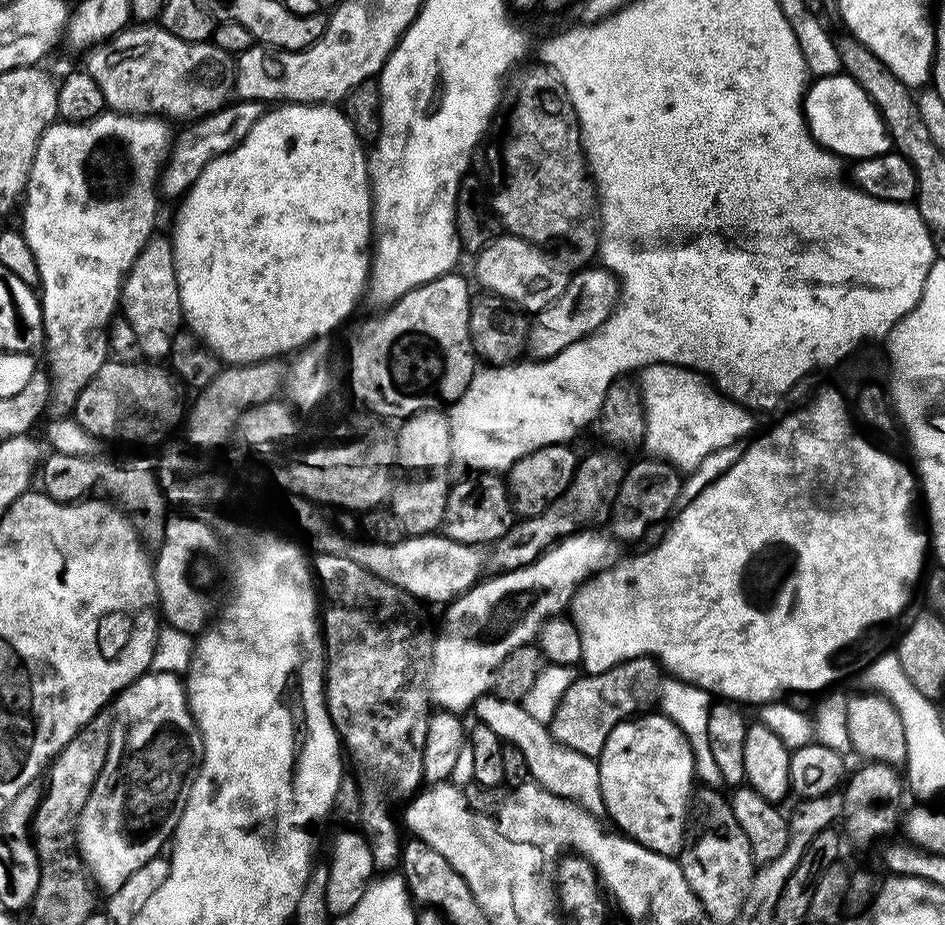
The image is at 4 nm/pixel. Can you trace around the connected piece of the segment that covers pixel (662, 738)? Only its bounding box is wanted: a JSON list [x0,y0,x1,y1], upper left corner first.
[598,714,698,857]

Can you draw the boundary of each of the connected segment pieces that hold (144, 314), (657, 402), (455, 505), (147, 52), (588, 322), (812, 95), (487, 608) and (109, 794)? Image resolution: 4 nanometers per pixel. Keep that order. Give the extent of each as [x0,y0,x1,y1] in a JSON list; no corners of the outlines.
[[122,235,182,362],[638,364,756,473],[442,472,514,545],[86,30,237,120],[527,266,620,361],[804,74,889,162],[428,530,617,714],[78,670,202,894]]

